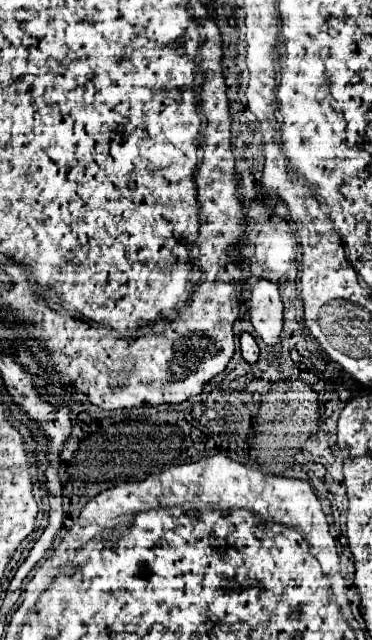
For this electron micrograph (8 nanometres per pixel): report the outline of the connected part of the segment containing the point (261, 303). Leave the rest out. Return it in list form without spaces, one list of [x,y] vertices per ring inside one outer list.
[[[250,277],[246,283],[246,289],[252,293],[252,297],[250,297],[250,321],[256,329],[256,333],[262,337],[262,341],[266,345],[276,345],[280,341],[282,327],[284,327],[284,305],[282,305],[278,287],[266,279]]]

